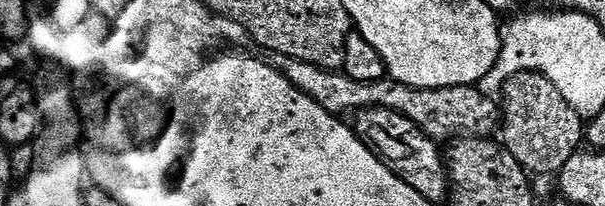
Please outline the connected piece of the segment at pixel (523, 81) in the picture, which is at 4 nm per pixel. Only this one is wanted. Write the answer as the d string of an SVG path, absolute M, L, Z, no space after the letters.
M521 71L504 84L501 91L501 142L532 175L556 175L574 153L580 151L585 140L585 122L569 102L550 79L538 72Z

